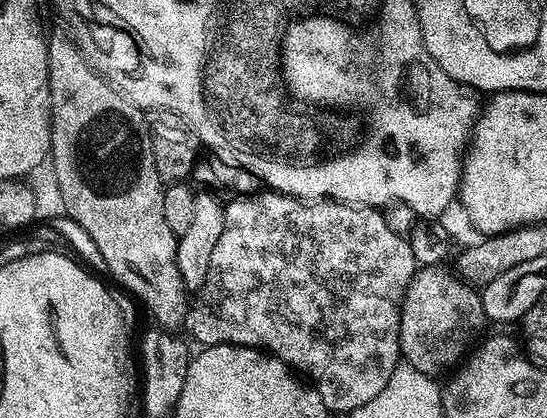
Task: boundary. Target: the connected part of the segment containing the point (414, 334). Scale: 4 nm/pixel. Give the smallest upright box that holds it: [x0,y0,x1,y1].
[399,264,487,376]

